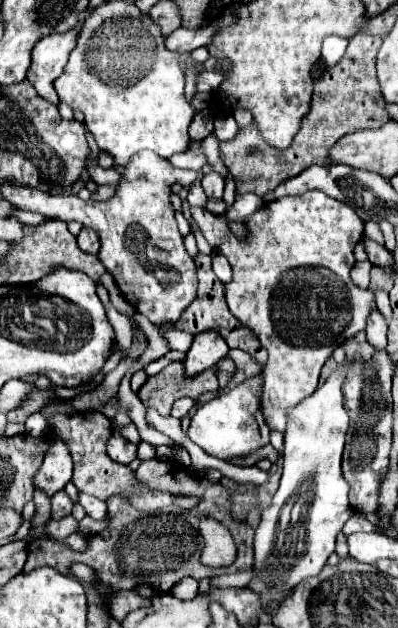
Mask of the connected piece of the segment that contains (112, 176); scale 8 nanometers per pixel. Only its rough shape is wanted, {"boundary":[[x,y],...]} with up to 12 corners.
{"boundary":[[93,155],[87,157],[87,169],[97,185],[119,187],[119,173],[115,169],[91,167]]}

